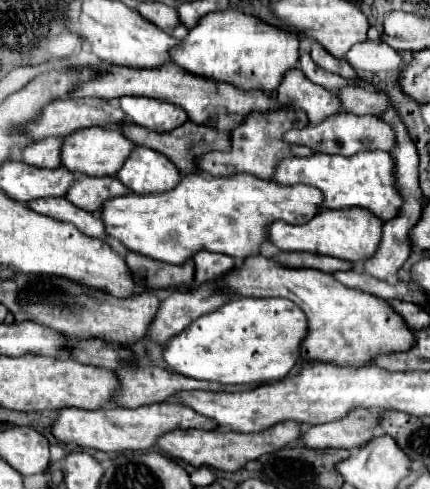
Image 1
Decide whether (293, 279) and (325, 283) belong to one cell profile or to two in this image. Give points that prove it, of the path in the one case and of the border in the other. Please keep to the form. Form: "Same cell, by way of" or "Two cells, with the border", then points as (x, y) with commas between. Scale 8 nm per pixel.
Same cell, by way of (310, 276)

